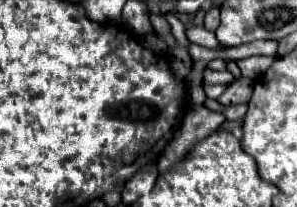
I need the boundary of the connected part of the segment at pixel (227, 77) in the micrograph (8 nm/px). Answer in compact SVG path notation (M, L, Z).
M206 67L203 71L203 83L208 85L230 85L234 81L234 75L228 70L212 71Z

